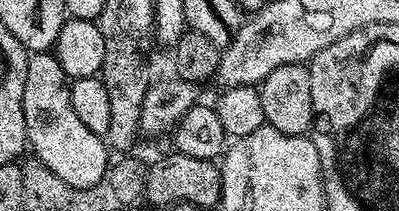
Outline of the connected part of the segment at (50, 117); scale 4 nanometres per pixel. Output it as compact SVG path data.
M34 54L27 65L27 81L23 81L23 121L28 150L74 192L79 192L104 177L111 162L111 151L106 140L91 133L91 129L79 121L75 109L71 109L70 82L56 54Z

